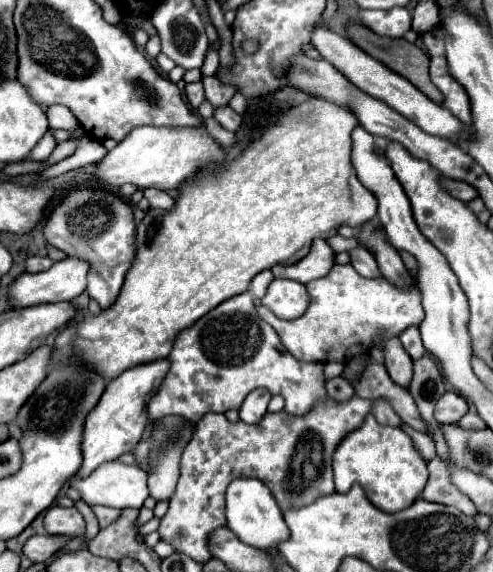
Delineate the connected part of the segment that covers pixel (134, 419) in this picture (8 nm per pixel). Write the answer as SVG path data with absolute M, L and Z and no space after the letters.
M155 360L155 362L125 370L123 374L119 374L115 380L111 380L105 386L105 392L99 398L97 406L85 418L83 440L81 440L83 462L81 462L79 472L73 478L85 478L103 462L117 460L119 456L123 456L135 448L135 444L143 438L143 432L145 432L147 422L149 422L147 400L159 388L167 370L169 370L167 360Z

